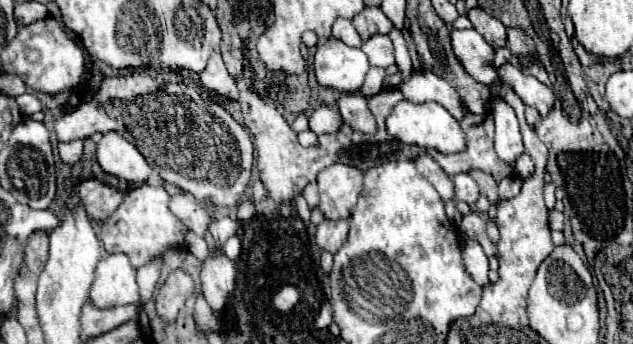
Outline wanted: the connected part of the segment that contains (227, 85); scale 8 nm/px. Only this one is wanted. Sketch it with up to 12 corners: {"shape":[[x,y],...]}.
{"shape":[[220,52],[210,56],[200,82],[230,100],[238,100],[236,80]]}

